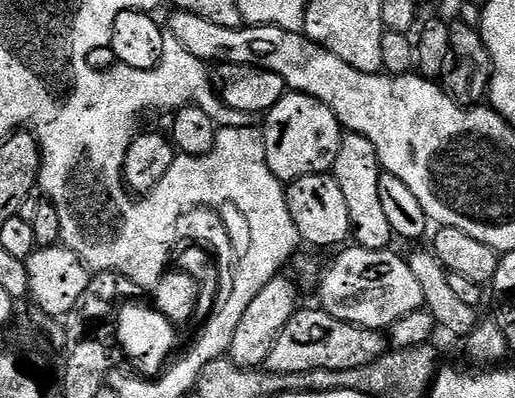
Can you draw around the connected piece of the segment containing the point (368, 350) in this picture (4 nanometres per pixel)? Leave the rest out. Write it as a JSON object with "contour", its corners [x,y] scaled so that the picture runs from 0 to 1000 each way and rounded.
{"contour":[[[616,769],[610,774],[586,771],[565,799],[565,809],[557,809],[557,819],[550,819],[550,839],[542,839],[542,849],[534,859],[534,879],[526,879],[513,922],[526,935],[563,935],[565,940],[588,940],[596,930],[691,937],[693,925],[711,922],[709,927],[715,927],[730,915],[736,899],[748,894],[751,882],[748,854],[751,864],[751,844],[746,832],[689,819],[682,809],[666,809]]]}

